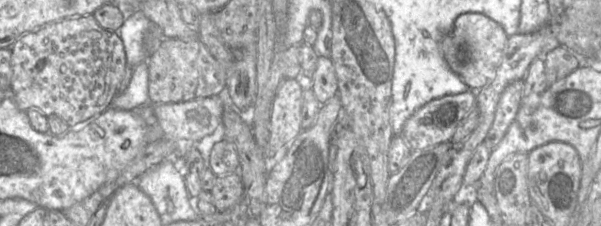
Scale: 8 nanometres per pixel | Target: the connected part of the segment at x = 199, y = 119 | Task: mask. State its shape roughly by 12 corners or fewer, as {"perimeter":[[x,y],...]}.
{"perimeter":[[209,96],[153,104],[169,159],[182,170],[184,148],[221,128],[225,101]]}

